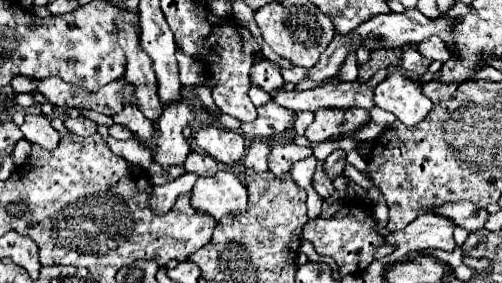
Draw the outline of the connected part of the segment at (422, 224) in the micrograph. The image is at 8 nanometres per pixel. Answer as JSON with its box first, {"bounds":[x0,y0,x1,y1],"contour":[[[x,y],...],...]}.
{"bounds":[386,213,456,263],"contour":[[[436,213],[416,217],[410,225],[386,237],[392,245],[396,245],[396,251],[390,255],[392,263],[398,263],[408,253],[420,251],[420,249],[454,251],[456,247],[454,229],[456,229],[454,221]]]}

